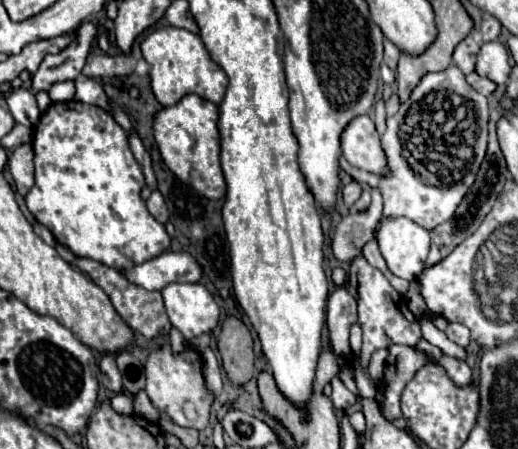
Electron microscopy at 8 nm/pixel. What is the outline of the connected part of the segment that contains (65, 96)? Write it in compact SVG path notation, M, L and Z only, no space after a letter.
M68 80L68 82L58 82L54 84L50 90L48 90L52 102L68 102L74 98L74 84Z

